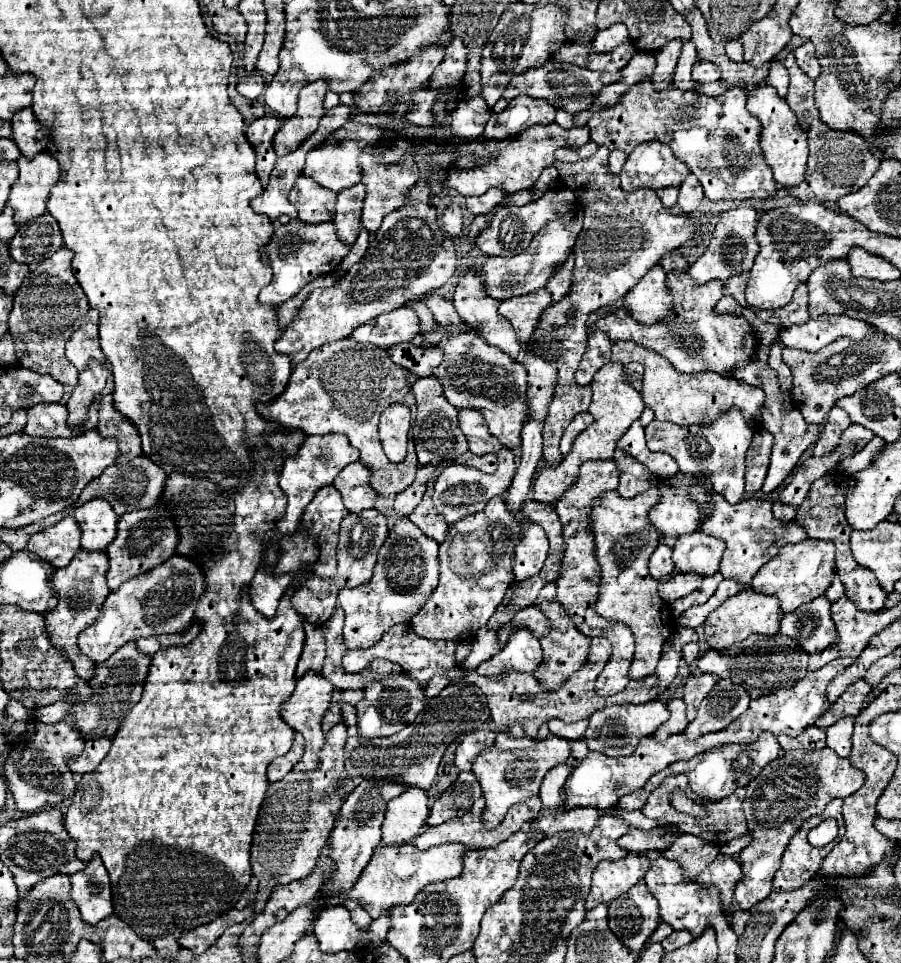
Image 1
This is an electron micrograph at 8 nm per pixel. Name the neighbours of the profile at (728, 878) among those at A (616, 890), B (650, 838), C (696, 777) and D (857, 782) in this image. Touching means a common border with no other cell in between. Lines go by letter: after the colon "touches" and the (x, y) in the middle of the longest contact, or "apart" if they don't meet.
A: apart
B: apart
C: apart
D: touches (738, 883)

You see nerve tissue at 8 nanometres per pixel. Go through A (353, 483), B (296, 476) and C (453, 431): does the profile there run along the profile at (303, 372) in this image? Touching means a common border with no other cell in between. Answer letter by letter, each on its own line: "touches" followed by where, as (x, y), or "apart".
A: touches (370, 477)
B: touches (341, 433)
C: touches (412, 391)

